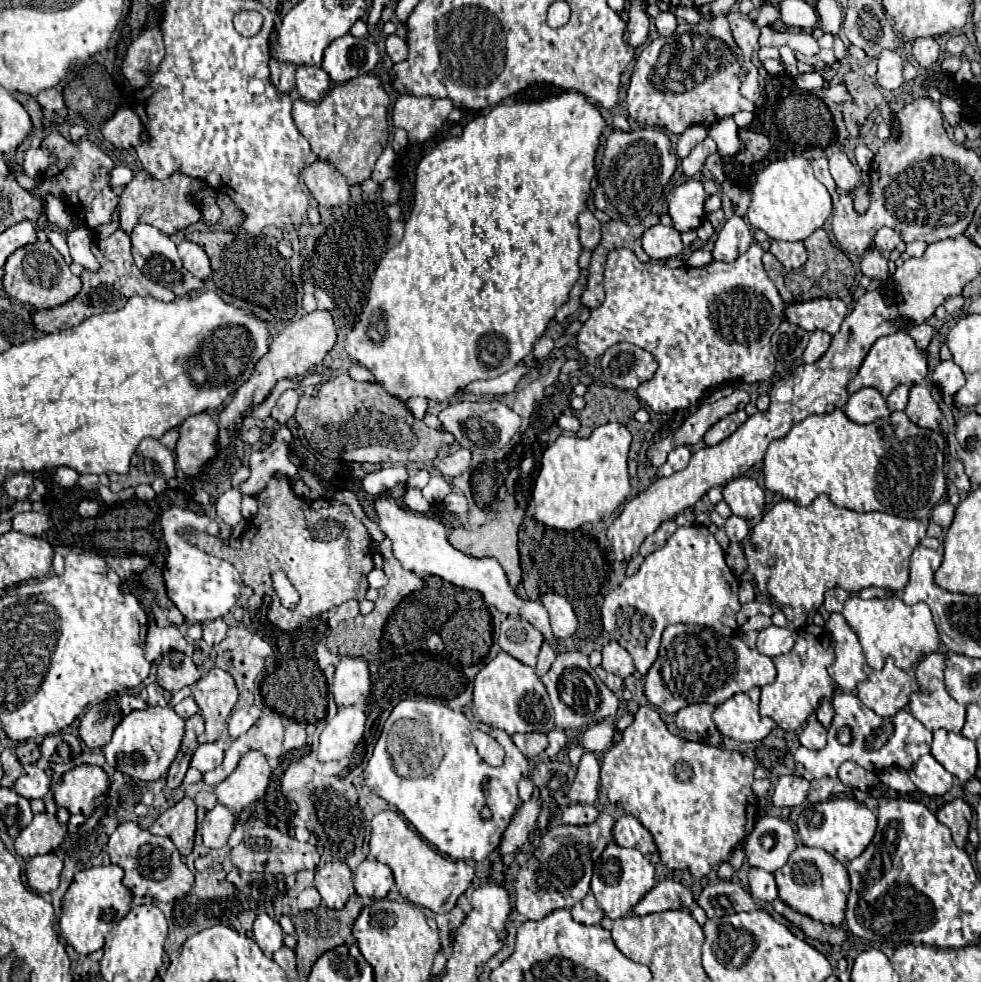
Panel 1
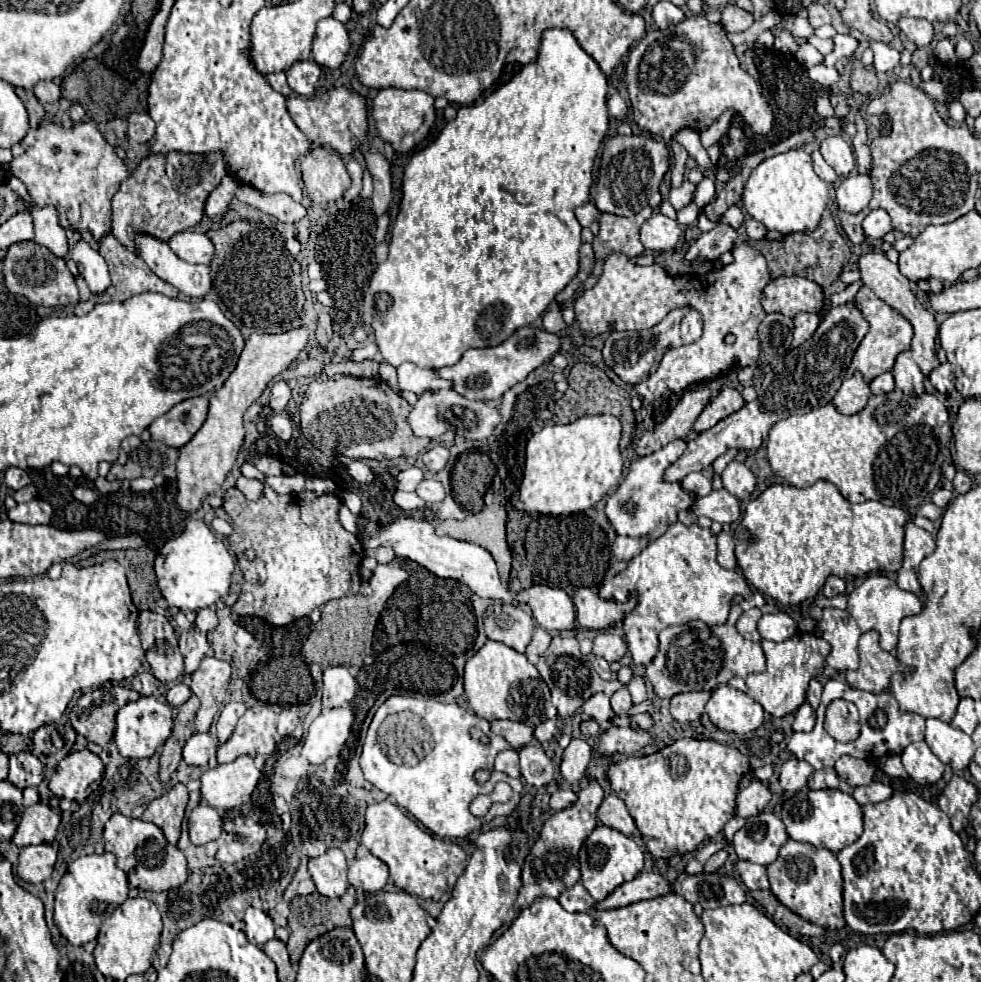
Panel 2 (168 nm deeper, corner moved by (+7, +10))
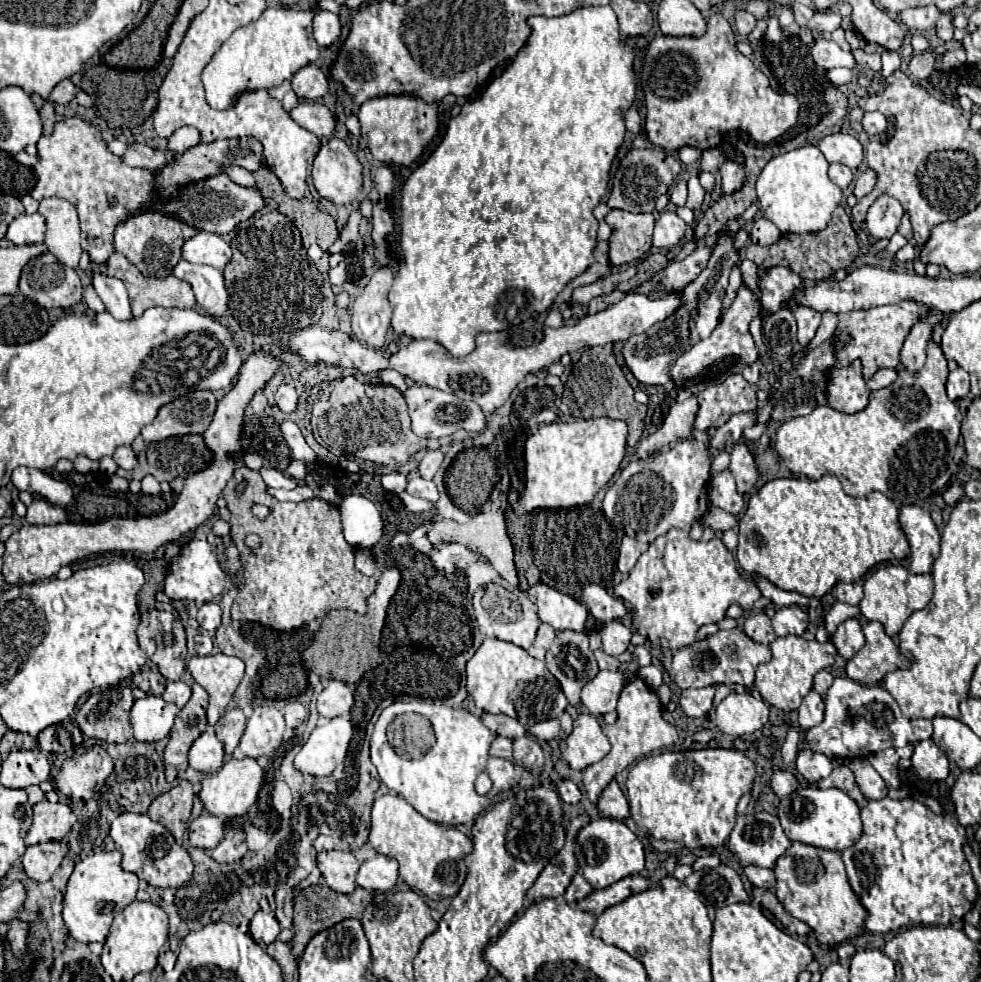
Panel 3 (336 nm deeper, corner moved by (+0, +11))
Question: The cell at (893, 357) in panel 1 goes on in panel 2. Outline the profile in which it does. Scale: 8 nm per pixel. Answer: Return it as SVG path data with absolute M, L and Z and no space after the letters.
M862 286L858 290L856 296L864 296L862 300L858 300L858 308L862 312L862 316L868 320L868 332L864 336L864 340L860 342L860 346L856 348L854 352L854 358L850 362L850 372L858 370L862 372L862 376L866 378L866 382L872 382L876 376L880 376L882 372L888 372L892 370L894 366L894 360L900 352L908 350L910 348L910 340L912 340L912 324L902 316L898 314L898 310L890 308L886 302L882 302L868 286Z

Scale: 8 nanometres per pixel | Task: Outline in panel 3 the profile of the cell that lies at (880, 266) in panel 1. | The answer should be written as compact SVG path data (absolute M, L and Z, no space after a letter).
M931 339L929 341L929 347L927 347L927 363L925 367L921 369L921 373L915 373L915 375L909 375L907 373L907 383L899 383L899 377L897 381L891 385L891 389L879 389L879 391L873 391L869 395L869 405L859 411L859 413L853 413L853 415L847 415L847 413L841 413L841 411L835 411L833 407L829 405L823 405L823 407L817 407L813 413L809 413L807 417L795 417L795 419L789 419L785 421L779 429L777 429L777 439L775 439L775 449L779 453L779 457L783 459L783 463L787 465L787 469L795 475L805 475L809 479L821 479L823 475L835 475L841 483L843 483L843 489L847 495L853 495L853 497L865 497L869 495L871 491L879 491L883 495L887 495L897 507L903 507L903 505L925 505L925 501L933 495L933 493L939 493L941 489L945 489L949 485L949 479L951 479L951 473L955 471L955 463L953 463L953 453L955 453L955 447L957 447L957 439L959 439L959 427L961 427L961 411L955 407L953 401L949 401L947 393L945 393L945 381L947 381L947 359L941 351L941 347Z

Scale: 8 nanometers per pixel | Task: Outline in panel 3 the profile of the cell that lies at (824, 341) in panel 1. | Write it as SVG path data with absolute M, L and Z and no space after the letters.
M799 305L799 307L793 309L793 315L795 315L797 327L799 327L797 339L799 339L799 343L805 347L805 345L815 337L815 331L817 331L817 327L819 327L819 323L821 323L821 313L815 311L815 309L811 309L811 307Z

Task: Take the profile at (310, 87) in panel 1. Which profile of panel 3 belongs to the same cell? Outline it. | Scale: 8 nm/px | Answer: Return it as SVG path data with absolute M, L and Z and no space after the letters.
M315 65L301 67L293 75L291 85L293 85L293 91L297 93L299 99L319 99L329 91L327 75Z

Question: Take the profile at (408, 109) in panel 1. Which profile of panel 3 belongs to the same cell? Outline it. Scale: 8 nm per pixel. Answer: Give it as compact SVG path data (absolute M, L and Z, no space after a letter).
M417 95L373 97L361 105L357 117L363 133L361 145L367 147L377 161L395 165L411 165L435 137L439 127L437 103L427 103Z

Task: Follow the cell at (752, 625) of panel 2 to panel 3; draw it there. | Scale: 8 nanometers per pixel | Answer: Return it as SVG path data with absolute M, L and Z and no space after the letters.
M759 611L759 613L751 613L745 617L745 625L743 625L743 631L757 643L763 643L763 645L769 645L777 635L771 627L771 619Z

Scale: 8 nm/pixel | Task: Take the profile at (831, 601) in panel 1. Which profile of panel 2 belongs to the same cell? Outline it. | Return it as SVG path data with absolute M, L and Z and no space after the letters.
M830 576L822 588L822 594L832 598L832 596L838 596L838 594L846 594L846 582L840 580L838 576Z

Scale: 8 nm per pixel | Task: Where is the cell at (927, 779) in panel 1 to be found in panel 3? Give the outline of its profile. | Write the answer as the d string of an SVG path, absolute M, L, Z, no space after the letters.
M921 741L913 751L913 769L921 779L927 781L943 781L949 775L949 761L945 753L931 741Z

